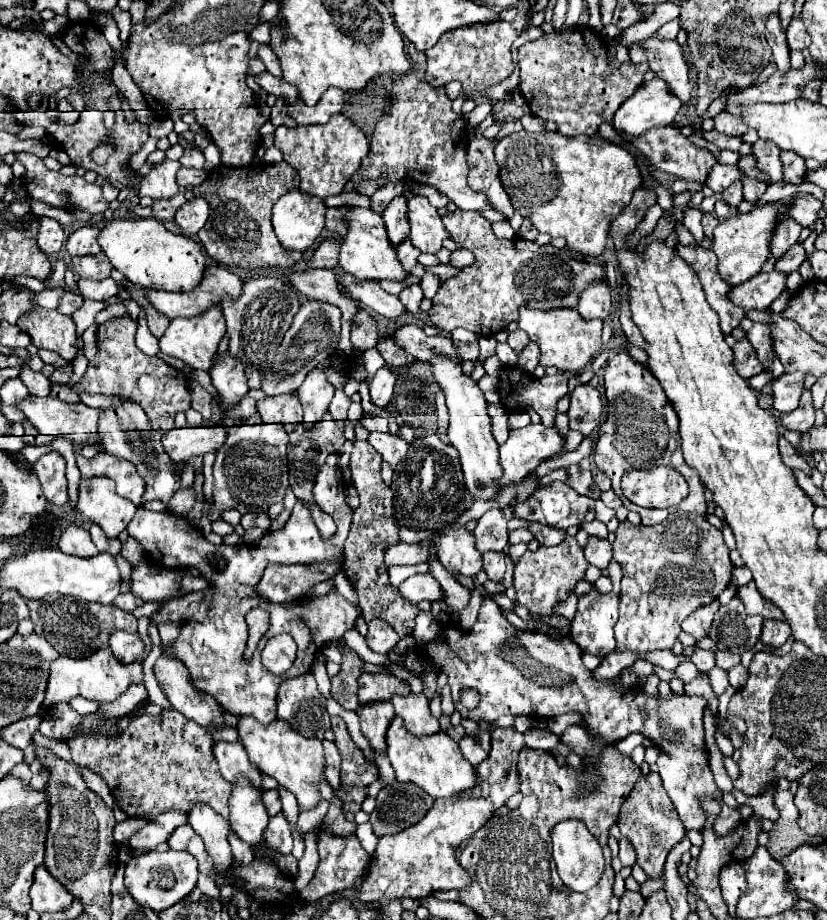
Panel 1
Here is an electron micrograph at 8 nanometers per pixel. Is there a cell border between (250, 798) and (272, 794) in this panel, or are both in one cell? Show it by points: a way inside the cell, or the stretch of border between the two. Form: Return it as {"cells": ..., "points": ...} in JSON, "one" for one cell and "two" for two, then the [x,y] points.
{"cells":"two","points":[[261,790],[261,798],[264,802],[264,805],[266,806],[266,811],[268,812],[268,815],[270,817]]}

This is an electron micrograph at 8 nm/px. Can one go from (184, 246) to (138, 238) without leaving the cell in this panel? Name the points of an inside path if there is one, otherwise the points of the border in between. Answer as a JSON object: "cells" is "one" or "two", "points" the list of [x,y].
{"cells":"one","points":[[161,239]]}

